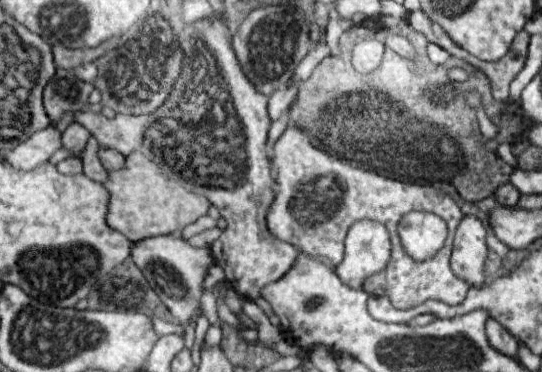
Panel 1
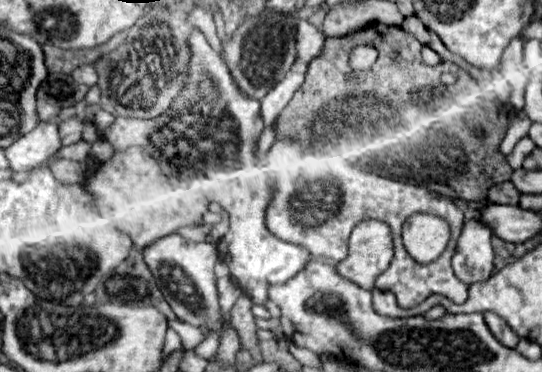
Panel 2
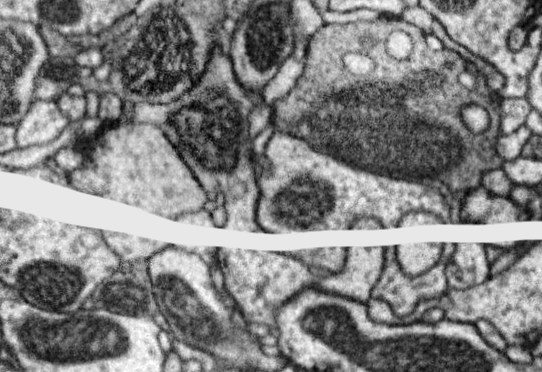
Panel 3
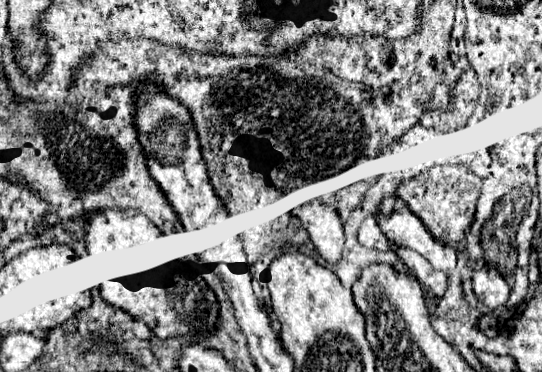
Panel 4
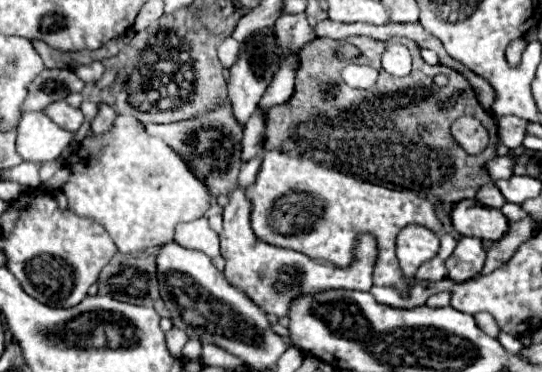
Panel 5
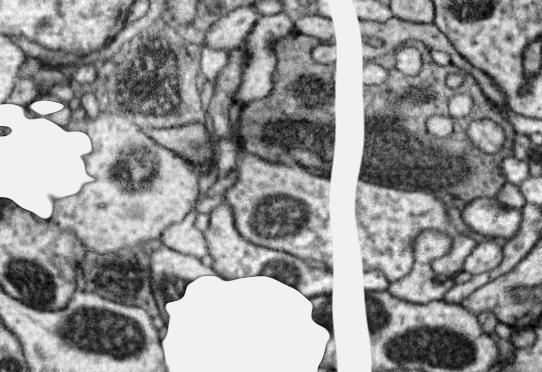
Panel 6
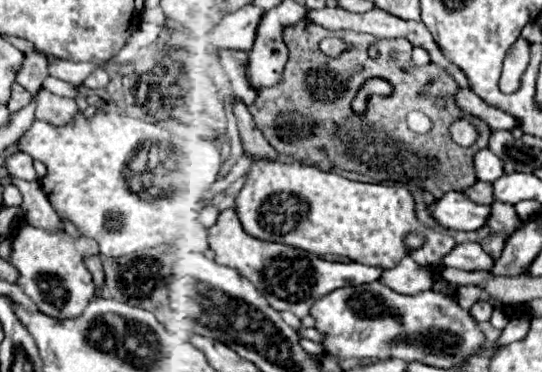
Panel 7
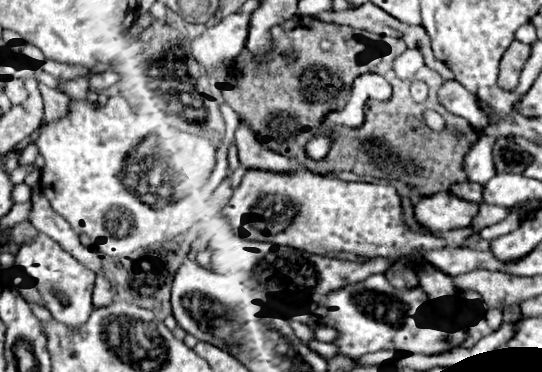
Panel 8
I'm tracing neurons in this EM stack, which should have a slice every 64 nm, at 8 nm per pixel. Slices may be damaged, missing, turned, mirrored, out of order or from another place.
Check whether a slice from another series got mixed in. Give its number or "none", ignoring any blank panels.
4

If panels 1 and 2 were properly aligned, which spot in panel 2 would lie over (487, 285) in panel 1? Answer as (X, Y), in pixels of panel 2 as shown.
(491, 284)

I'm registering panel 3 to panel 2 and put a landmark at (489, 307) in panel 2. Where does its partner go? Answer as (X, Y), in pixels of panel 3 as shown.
(484, 316)

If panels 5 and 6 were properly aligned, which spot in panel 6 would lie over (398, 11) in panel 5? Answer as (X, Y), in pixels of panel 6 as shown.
(412, 10)

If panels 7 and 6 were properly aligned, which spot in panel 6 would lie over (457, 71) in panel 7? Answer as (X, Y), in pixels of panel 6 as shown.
(475, 76)

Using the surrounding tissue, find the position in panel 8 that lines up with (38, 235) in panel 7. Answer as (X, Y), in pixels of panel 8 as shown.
(41, 235)

